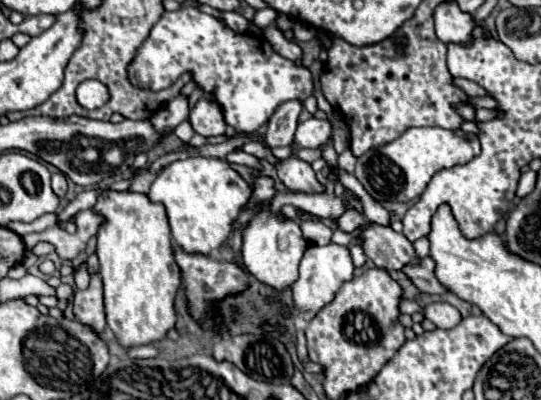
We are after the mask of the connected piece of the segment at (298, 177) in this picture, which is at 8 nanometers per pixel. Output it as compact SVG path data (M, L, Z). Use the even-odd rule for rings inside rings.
M296 155L282 161L278 167L278 179L294 193L324 193L326 187L316 179L310 163L300 161Z

